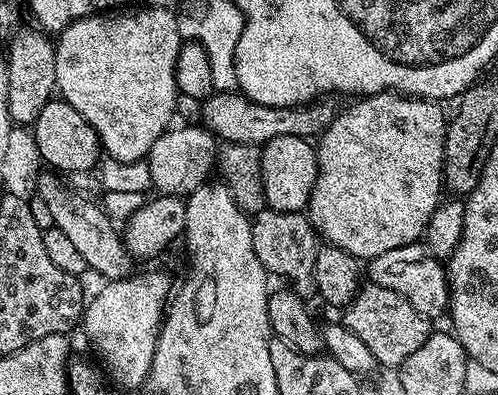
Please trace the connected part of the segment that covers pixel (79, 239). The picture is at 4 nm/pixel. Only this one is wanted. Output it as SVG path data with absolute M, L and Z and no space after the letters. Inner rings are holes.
M45 171L35 178L35 192L46 203L55 228L62 230L74 243L74 248L86 259L91 272L101 273L104 279L122 278L133 272L133 258L125 249L124 238L117 222L104 214L103 208L80 193L71 193L55 172Z

